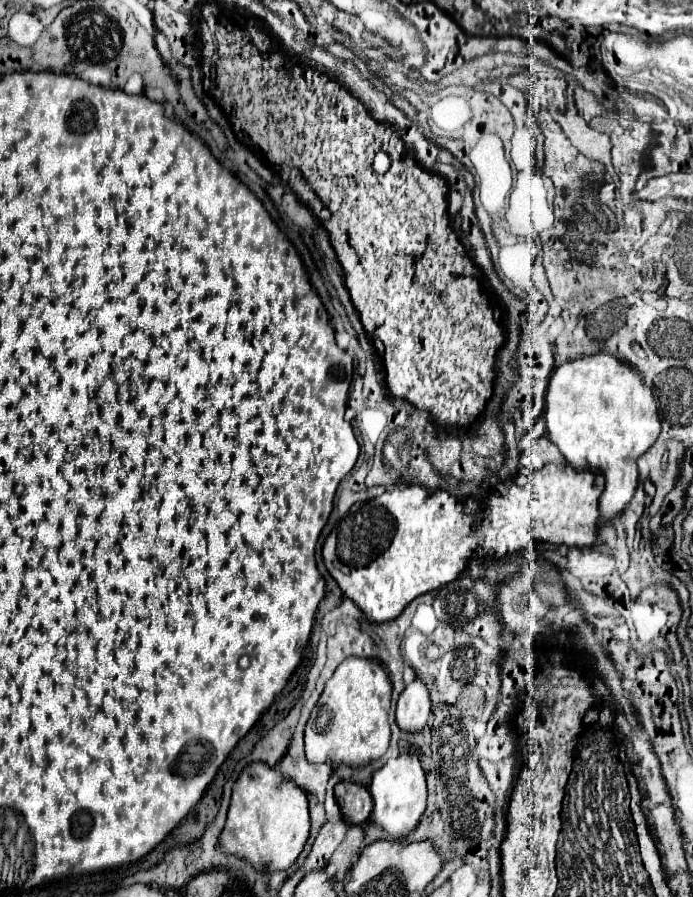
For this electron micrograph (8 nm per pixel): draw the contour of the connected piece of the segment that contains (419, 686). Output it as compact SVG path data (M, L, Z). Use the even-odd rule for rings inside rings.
M421 679L405 685L397 699L397 725L405 731L419 731L425 727L431 715L429 691Z

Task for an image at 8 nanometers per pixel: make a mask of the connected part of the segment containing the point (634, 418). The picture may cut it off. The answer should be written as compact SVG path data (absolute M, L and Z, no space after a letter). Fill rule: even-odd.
M595 353L573 361L565 361L551 375L545 397L543 419L547 425L547 437L559 447L559 451L569 461L569 465L587 471L599 469L605 475L605 491L601 495L601 509L599 509L601 521L619 515L627 507L627 503L631 501L637 489L637 479L639 479L637 459L657 441L661 431L653 389L645 385L643 375L635 367L607 353Z

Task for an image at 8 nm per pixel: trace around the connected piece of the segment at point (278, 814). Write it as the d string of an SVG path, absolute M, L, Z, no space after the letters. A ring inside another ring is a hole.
M249 763L239 779L233 785L233 797L227 813L225 829L221 831L221 849L229 855L237 855L247 859L255 869L289 869L299 853L303 851L303 845L309 837L309 801L305 791L291 779L285 779L275 767L269 767L267 763Z

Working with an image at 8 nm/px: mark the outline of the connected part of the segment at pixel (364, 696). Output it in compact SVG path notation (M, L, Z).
M347 657L333 677L325 683L325 689L311 711L305 727L305 755L309 761L331 761L333 765L345 763L351 767L367 765L379 759L389 745L387 711L391 703L391 681L375 659Z

